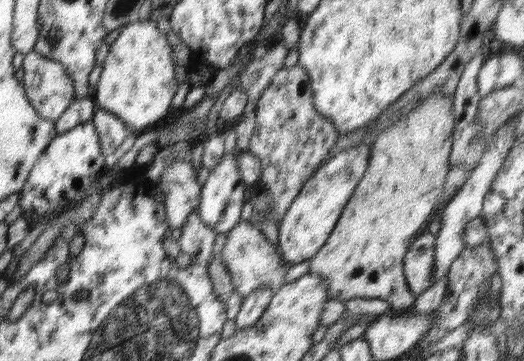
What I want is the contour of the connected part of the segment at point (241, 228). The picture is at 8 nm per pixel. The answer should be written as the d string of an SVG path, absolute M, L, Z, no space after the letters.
M241 219L230 232L221 250L223 263L228 267L231 281L235 286L235 292L243 297L251 292L267 286L272 292L276 292L285 282L288 268L291 266L279 258L276 247L266 240L258 226Z

